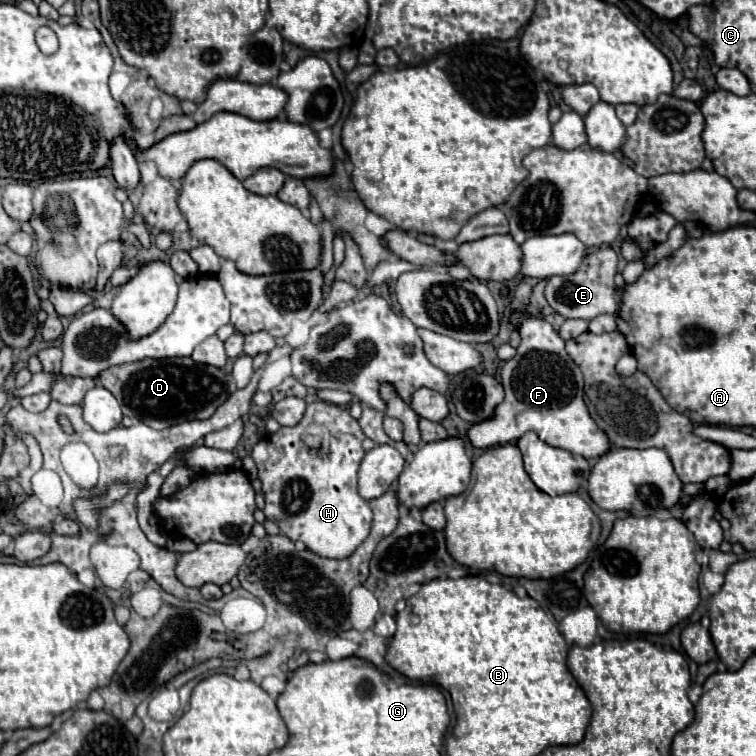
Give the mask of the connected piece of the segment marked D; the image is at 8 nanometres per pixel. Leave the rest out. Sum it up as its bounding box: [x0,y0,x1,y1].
[98,357,228,429]

